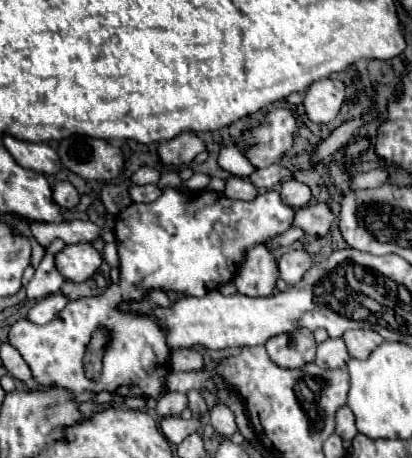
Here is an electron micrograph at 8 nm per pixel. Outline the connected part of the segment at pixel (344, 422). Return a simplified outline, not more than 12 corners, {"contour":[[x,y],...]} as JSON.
{"contour":[[347,405],[335,413],[335,433],[343,441],[357,435],[355,417]]}

